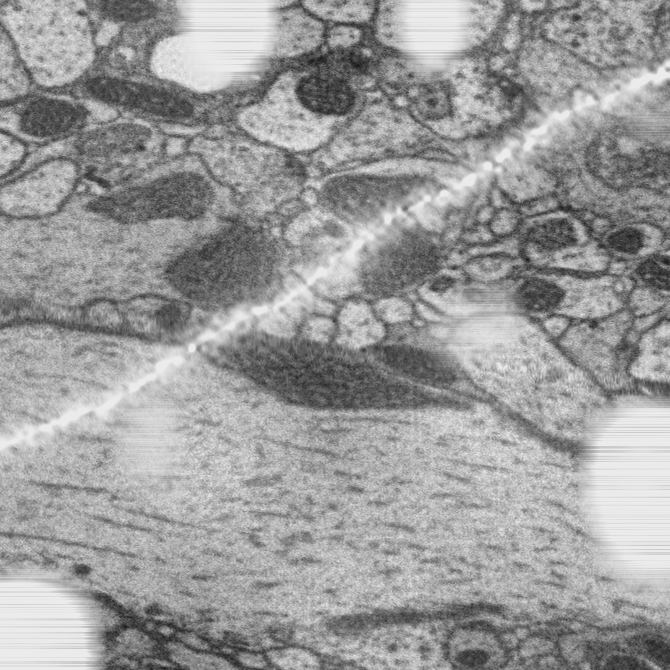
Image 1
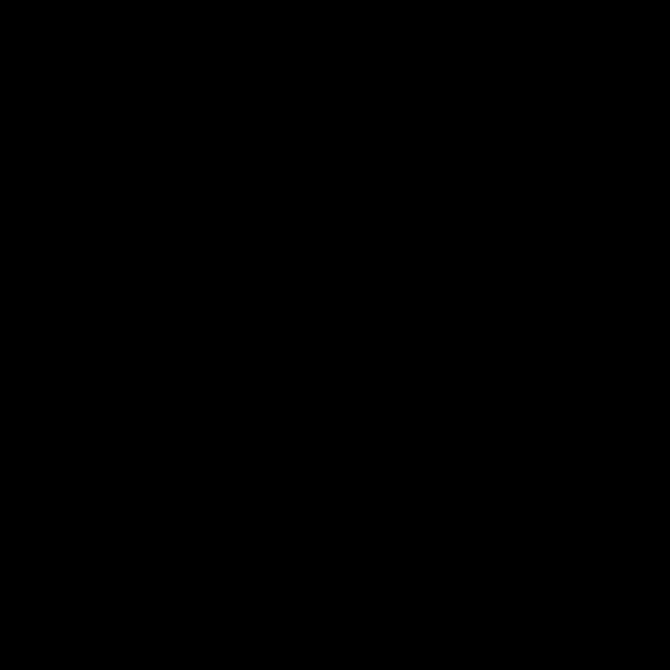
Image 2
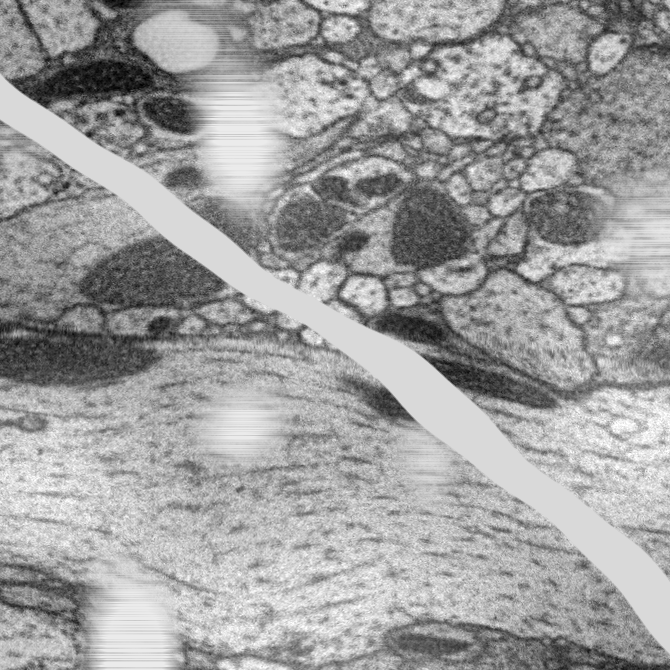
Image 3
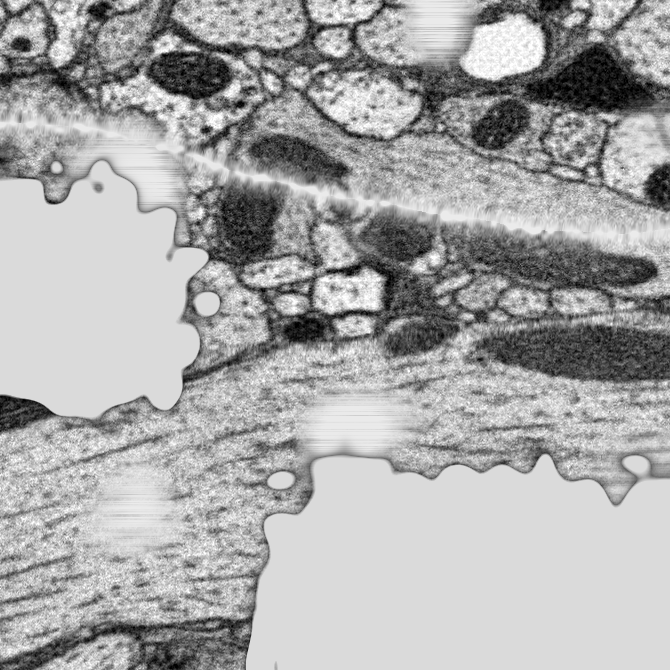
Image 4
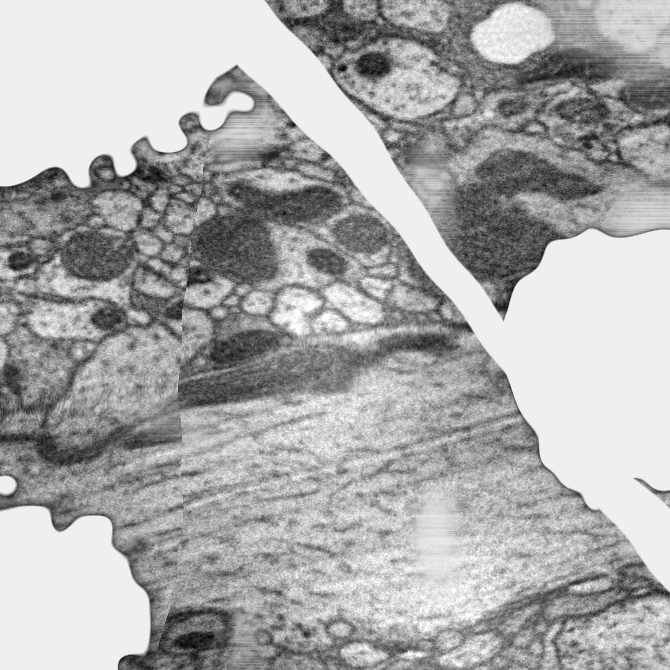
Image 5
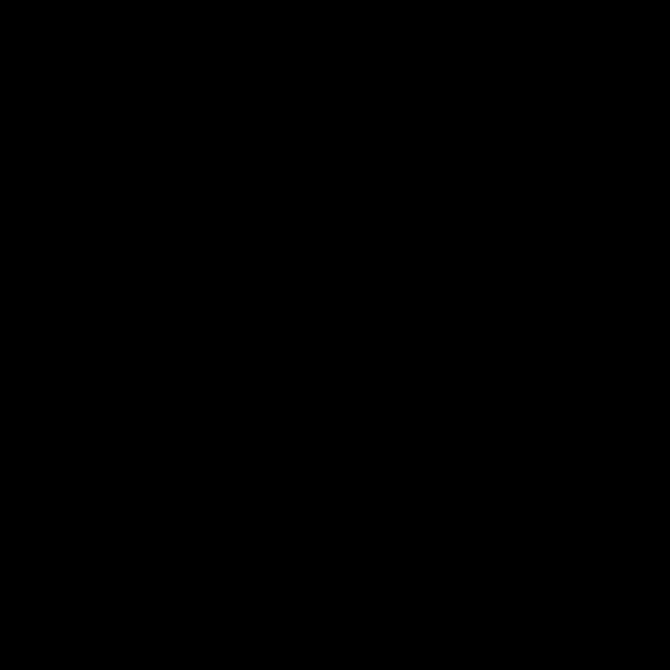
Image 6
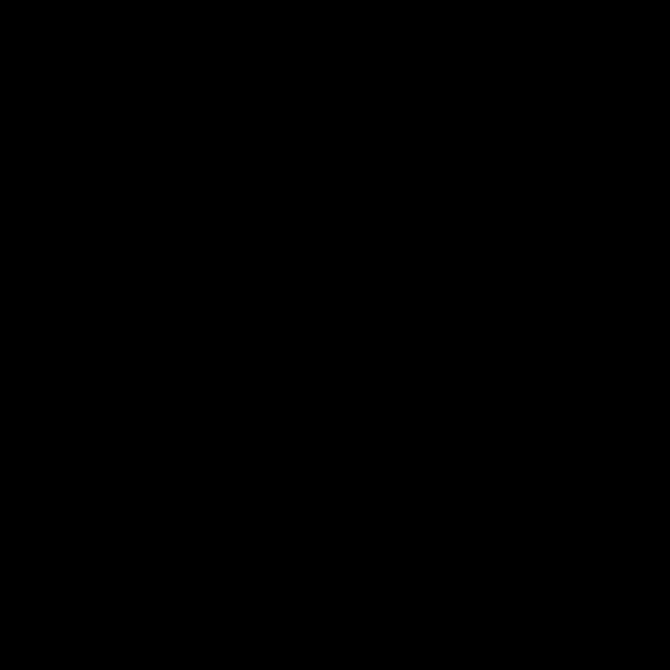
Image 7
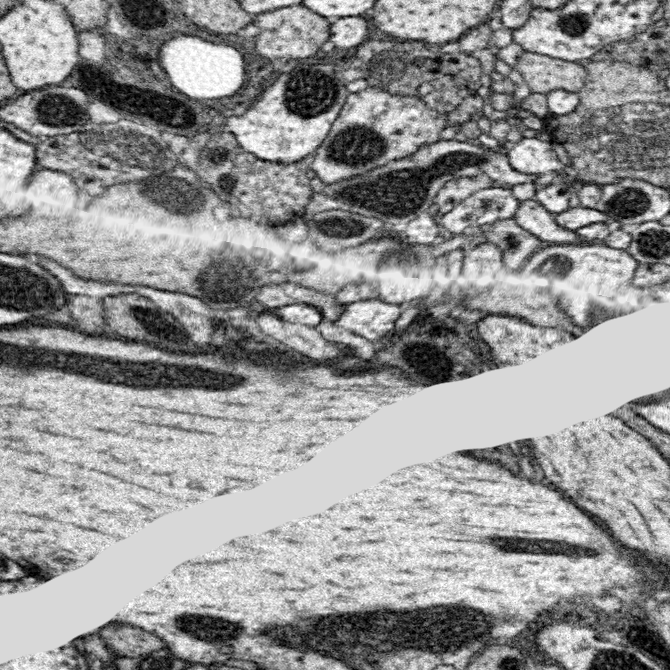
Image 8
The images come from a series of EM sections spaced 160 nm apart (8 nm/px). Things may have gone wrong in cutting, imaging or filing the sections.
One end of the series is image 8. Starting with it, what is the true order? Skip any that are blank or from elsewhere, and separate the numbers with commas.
8, 1, 5, 3, 4

